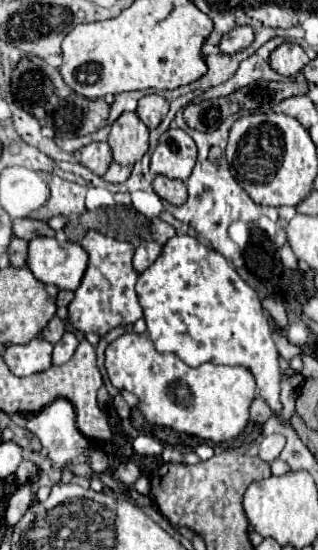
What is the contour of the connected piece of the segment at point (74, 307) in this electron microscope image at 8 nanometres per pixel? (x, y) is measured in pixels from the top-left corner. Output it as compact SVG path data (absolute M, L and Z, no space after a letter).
M88 231L80 245L88 253L88 267L80 287L74 291L74 299L68 305L68 321L72 327L82 333L98 333L104 337L114 327L136 323L142 317L142 307L134 291L138 279L138 273L132 267L134 245L110 239L98 231Z

